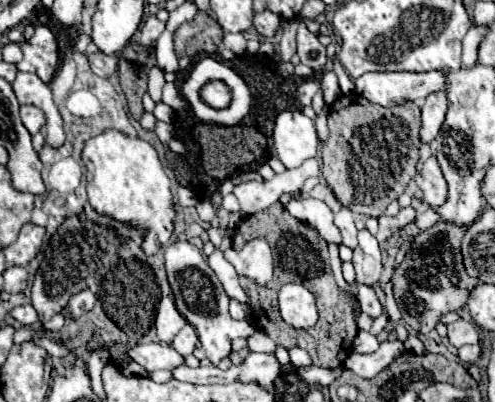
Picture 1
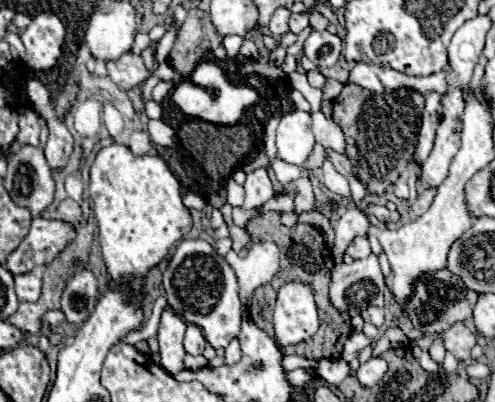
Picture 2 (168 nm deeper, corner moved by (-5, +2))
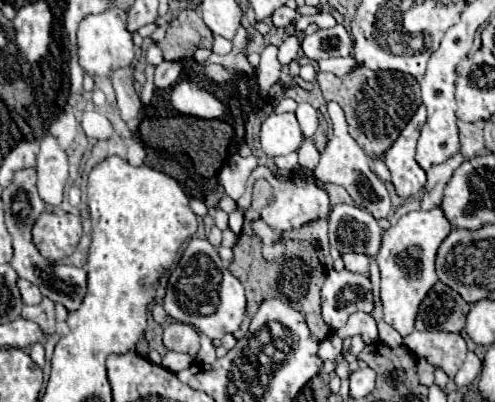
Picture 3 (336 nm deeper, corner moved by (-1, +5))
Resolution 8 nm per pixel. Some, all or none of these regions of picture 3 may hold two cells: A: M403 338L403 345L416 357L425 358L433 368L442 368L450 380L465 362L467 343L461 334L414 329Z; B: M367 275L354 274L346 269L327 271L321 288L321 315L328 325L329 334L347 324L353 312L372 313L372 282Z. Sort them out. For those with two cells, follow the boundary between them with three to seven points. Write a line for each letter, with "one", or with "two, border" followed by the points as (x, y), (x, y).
A: one
B: one

